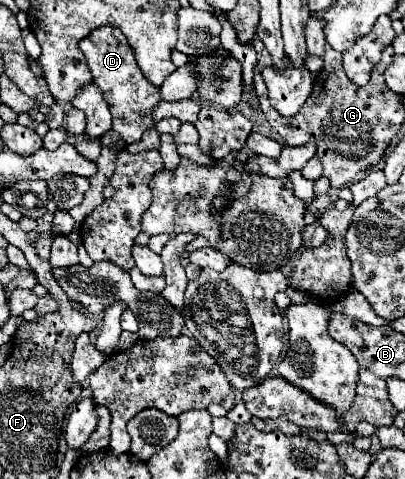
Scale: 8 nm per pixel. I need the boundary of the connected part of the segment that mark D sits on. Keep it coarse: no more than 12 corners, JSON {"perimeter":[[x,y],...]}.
{"perimeter":[[117,27],[79,49],[127,145],[153,127],[159,89]]}

